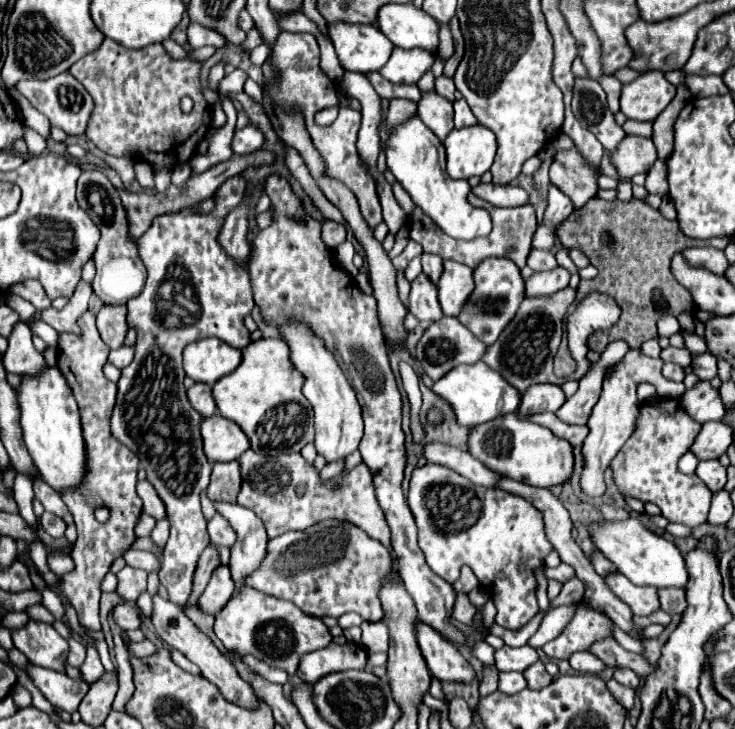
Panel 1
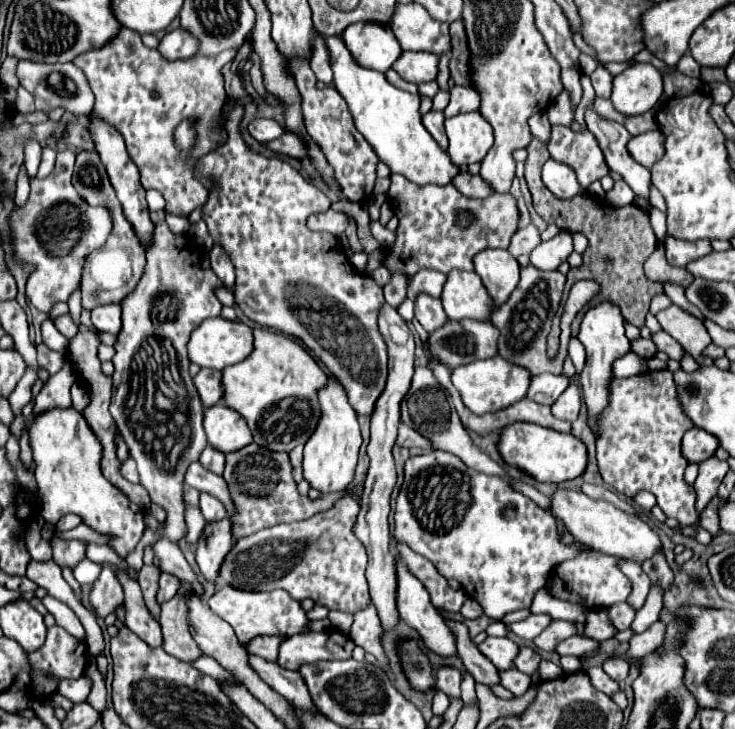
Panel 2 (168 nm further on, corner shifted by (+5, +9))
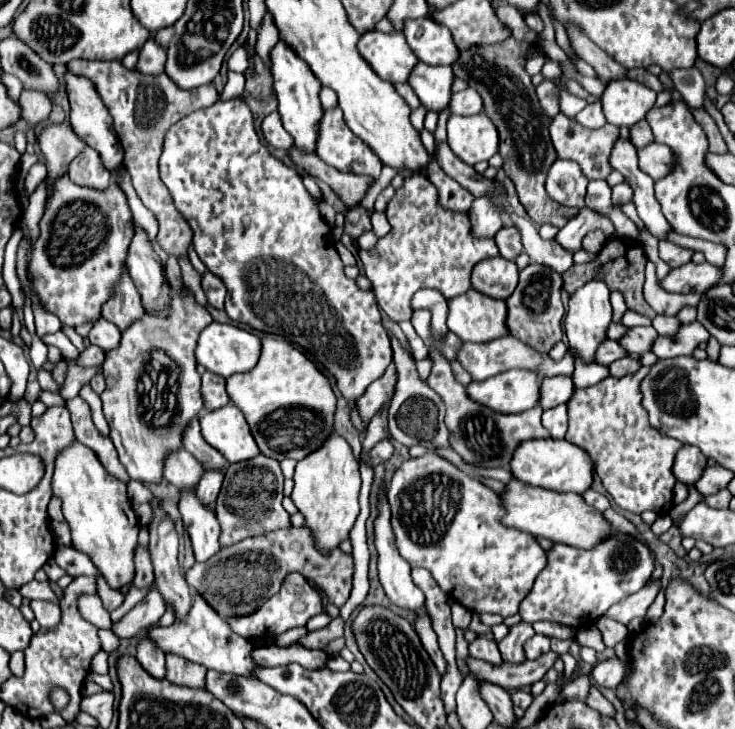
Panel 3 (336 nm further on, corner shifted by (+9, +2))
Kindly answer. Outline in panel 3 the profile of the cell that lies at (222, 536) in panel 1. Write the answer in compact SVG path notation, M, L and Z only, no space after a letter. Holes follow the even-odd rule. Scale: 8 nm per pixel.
M205 470L205 472L203 472L203 478L201 478L199 484L197 484L197 496L199 496L209 508L213 508L213 502L215 502L217 494L219 494L221 482L223 482L223 470Z

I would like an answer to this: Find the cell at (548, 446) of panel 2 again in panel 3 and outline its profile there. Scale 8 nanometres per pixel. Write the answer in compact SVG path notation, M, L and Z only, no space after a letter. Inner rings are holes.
M527 440L523 442L511 460L511 472L517 480L533 486L543 486L555 492L579 492L583 494L593 484L593 460L587 452L567 440Z

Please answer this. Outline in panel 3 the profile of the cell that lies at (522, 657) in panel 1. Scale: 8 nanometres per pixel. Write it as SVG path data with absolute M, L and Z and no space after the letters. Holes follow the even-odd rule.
M483 636L475 638L473 642L469 642L469 652L473 658L481 658L485 662L491 662L491 664L501 664L501 654L499 654L499 648L497 648L497 642L495 640L487 640Z

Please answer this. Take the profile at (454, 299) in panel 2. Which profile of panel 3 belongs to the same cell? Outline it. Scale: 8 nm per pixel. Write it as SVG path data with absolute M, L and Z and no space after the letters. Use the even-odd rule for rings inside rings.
M473 288L449 300L447 326L463 342L481 344L501 336L509 336L511 332L507 330L505 320L507 320L505 300L483 296Z

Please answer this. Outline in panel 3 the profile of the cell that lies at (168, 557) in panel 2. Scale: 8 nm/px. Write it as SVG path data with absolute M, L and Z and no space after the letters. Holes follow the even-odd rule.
M195 594L195 608L189 610L189 616L183 622L175 622L171 626L157 626L149 630L147 638L165 654L177 654L189 662L197 662L205 666L207 670L219 670L229 672L237 676L251 676L251 670L255 668L255 662L251 658L251 642L239 634L233 634L233 630L227 626L225 618L221 618L199 594Z

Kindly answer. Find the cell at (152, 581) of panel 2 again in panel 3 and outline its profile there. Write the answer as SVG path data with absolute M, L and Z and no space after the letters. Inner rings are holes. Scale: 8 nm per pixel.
M137 544L135 546L135 580L133 584L137 588L143 588L143 586L149 586L153 580L155 580L155 574L153 574L153 566L151 566L151 558L147 554L147 546L141 546Z

